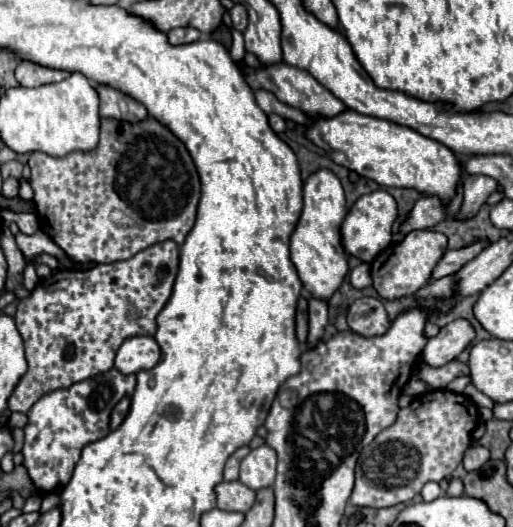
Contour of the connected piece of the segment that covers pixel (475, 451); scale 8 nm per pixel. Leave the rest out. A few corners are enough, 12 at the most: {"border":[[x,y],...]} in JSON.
{"border":[[480,446],[466,450],[462,464],[468,472],[490,460],[490,450]]}

